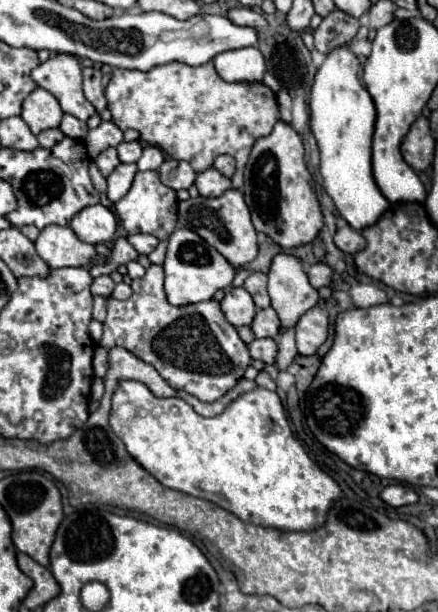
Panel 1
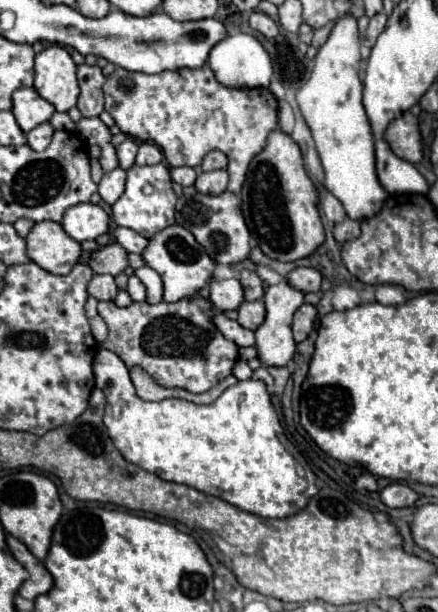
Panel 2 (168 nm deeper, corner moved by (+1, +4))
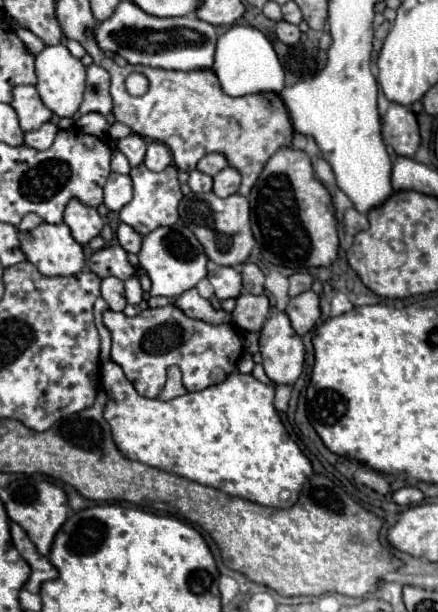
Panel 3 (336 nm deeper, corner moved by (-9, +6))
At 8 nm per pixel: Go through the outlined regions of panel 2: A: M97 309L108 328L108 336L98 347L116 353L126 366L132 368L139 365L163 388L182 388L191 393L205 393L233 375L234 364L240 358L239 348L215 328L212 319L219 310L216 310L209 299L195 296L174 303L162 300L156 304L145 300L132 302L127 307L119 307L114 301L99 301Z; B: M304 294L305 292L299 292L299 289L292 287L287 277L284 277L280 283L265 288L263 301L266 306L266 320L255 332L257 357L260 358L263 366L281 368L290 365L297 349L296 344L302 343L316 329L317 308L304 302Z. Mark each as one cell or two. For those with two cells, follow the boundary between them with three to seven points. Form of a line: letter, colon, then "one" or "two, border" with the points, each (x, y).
A: one
B: two, border (304, 302), (293, 313), (290, 325), (292, 338), (296, 343)

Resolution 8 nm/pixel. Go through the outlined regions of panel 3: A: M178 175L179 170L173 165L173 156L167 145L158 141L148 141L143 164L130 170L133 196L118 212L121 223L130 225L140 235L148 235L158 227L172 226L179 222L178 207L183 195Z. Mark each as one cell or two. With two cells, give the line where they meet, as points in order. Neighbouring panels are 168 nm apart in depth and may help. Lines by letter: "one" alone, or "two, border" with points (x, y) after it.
A: two, border (142, 164), (149, 170), (154, 171), (162, 170), (169, 164), (172, 164)

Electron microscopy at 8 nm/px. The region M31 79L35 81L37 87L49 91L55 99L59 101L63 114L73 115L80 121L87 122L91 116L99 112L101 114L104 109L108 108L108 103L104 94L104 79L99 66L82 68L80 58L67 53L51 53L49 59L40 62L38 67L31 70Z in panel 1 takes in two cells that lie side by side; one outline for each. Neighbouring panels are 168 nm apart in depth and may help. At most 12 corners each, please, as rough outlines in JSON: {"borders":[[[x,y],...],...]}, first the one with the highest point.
{"borders":[[[51,53],[31,70],[63,114],[87,122],[97,113],[82,89],[80,58]],[[99,66],[82,68],[82,89],[101,114],[108,108]]]}

